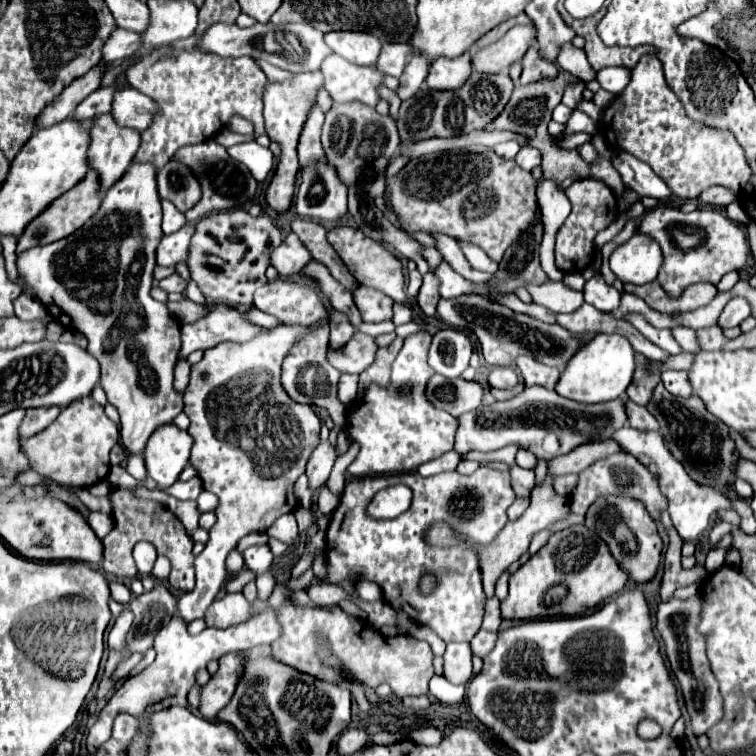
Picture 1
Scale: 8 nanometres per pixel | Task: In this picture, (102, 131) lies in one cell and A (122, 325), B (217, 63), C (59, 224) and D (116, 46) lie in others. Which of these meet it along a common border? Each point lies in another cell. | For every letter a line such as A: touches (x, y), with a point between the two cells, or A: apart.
A: touches (117, 180)
B: touches (138, 147)
C: touches (98, 179)
D: apart

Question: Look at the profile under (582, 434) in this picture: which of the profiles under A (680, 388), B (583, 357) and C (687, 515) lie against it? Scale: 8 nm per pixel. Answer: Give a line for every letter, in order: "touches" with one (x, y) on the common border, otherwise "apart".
A: apart
B: touches (583, 402)
C: touches (618, 430)

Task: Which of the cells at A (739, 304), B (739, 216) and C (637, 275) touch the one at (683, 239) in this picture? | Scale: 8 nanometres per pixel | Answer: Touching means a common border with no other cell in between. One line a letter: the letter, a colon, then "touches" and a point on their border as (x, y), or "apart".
A: apart
B: touches (732, 219)
C: touches (659, 249)

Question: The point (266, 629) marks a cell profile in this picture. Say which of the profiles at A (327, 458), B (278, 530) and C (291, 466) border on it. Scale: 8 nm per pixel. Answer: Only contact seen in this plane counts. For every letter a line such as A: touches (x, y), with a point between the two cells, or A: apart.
A: apart
B: apart
C: touches (182, 619)

